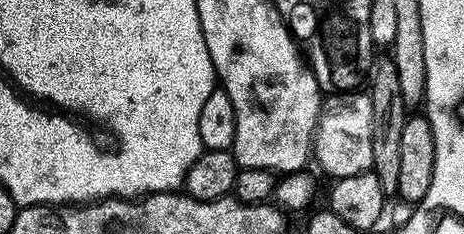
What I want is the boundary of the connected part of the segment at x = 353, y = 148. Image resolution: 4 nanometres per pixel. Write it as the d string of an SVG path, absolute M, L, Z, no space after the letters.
M343 93L326 104L325 110L319 117L319 128L315 130L315 146L313 159L327 175L332 175L332 180L338 181L345 177L366 175L374 168L374 133L375 115L373 101L367 93Z

